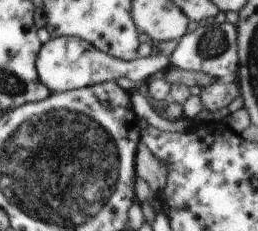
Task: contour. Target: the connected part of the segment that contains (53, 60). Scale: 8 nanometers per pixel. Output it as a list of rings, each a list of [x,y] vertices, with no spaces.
[[[74,36],[52,38],[48,43],[45,43],[36,65],[41,81],[48,85],[52,93],[81,90],[119,78],[127,78],[133,82],[151,79],[162,75],[165,70],[170,68],[168,58],[156,51],[143,58],[121,60],[110,57],[86,40]]]

